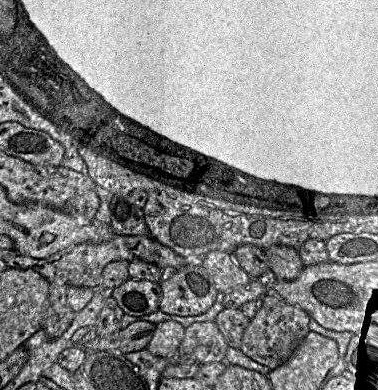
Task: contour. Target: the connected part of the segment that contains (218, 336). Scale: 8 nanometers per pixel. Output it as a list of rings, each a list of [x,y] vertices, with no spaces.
[[[195,322],[185,328],[184,338],[180,344],[181,354],[192,356],[201,365],[212,362],[226,362],[229,348],[224,336],[215,322]]]

